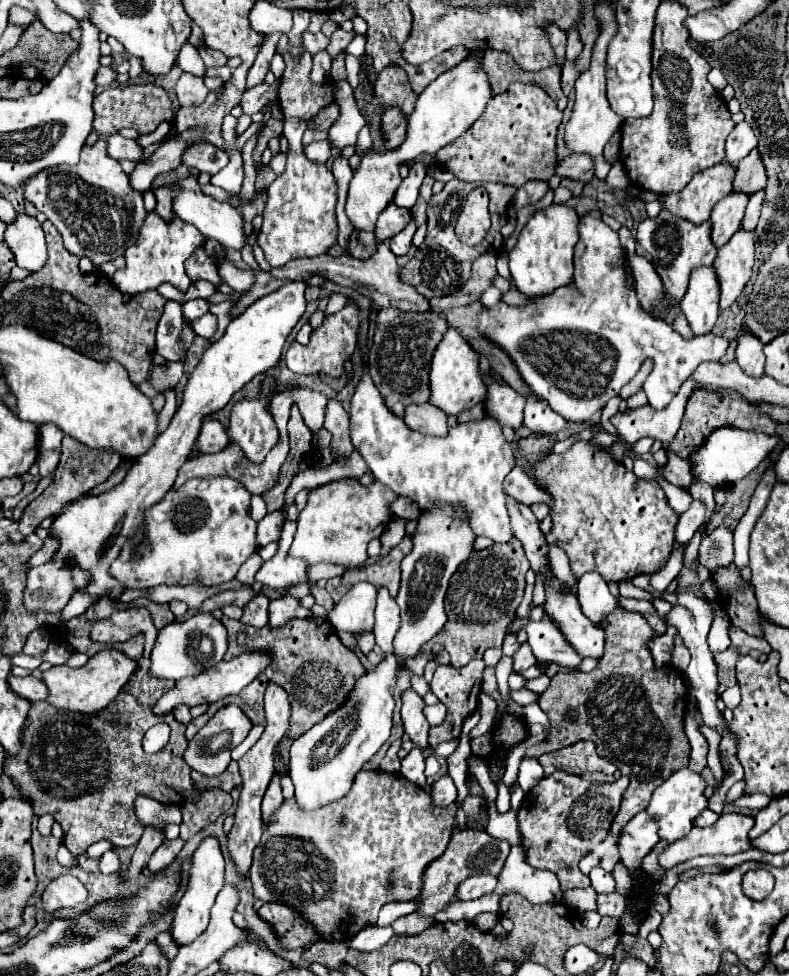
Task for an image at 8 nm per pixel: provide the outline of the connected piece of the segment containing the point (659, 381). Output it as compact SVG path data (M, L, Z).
M596 216L580 218L580 238L574 252L574 288L556 290L550 296L536 298L524 306L510 306L500 302L496 308L490 308L480 314L480 330L488 340L500 344L520 368L522 378L530 388L546 400L554 412L564 416L572 424L582 424L586 420L598 418L606 402L620 392L628 380L632 380L646 358L654 360L654 370L645 382L644 391L648 403L662 410L678 392L680 384L690 378L696 366L704 360L720 360L728 350L730 340L708 332L696 336L694 340L682 340L664 320L650 316L638 302L636 294L626 288L626 254L620 246L618 232L606 226Z

